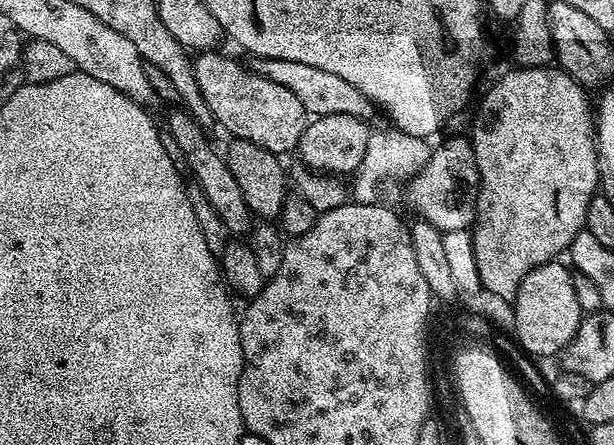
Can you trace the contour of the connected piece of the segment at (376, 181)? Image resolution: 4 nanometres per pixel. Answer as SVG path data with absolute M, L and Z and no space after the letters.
M386 126L370 131L367 138L367 154L363 154L363 162L359 162L357 171L352 173L351 196L359 204L379 204L388 201L388 196L397 192L397 187L418 172L429 160L431 144L424 136L400 132L397 128Z

